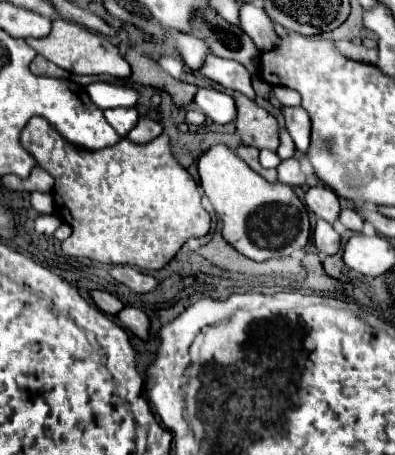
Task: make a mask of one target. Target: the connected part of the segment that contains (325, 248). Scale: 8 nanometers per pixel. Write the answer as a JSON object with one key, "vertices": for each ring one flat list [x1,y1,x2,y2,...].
{"vertices":[[318,220,314,228,314,244,320,254,336,254,340,250,340,234,332,228,330,222]]}

